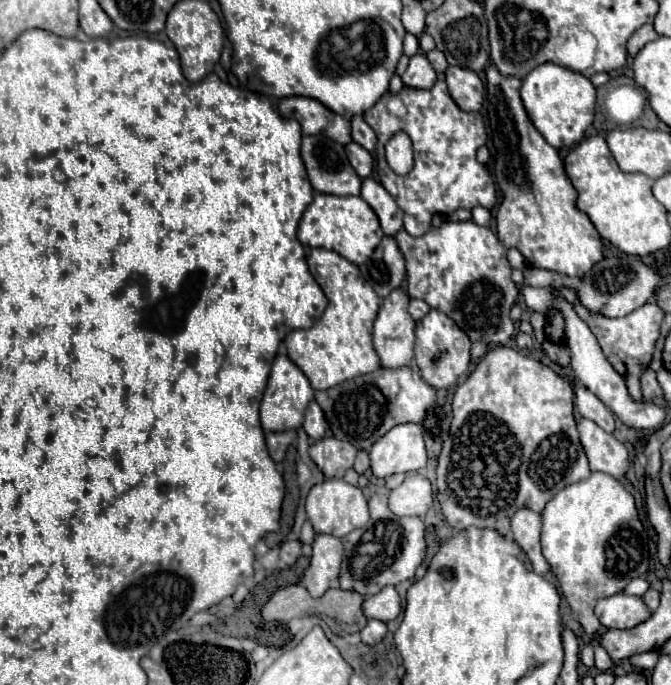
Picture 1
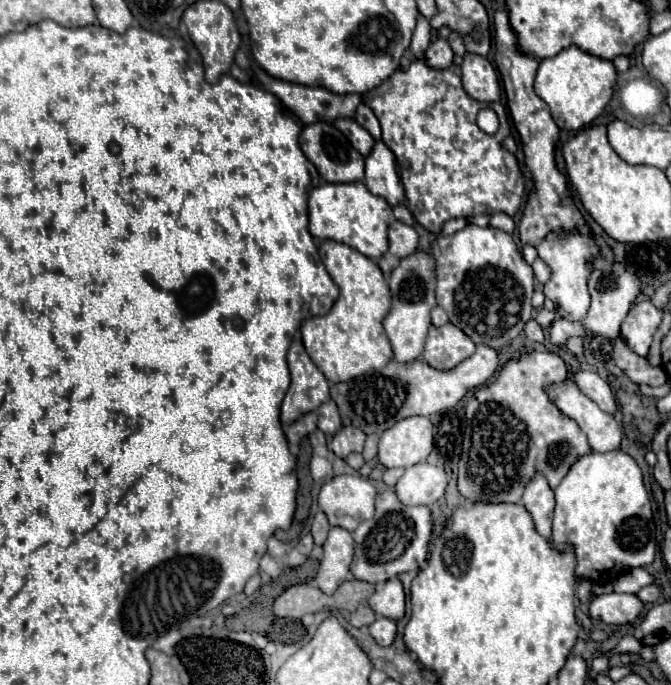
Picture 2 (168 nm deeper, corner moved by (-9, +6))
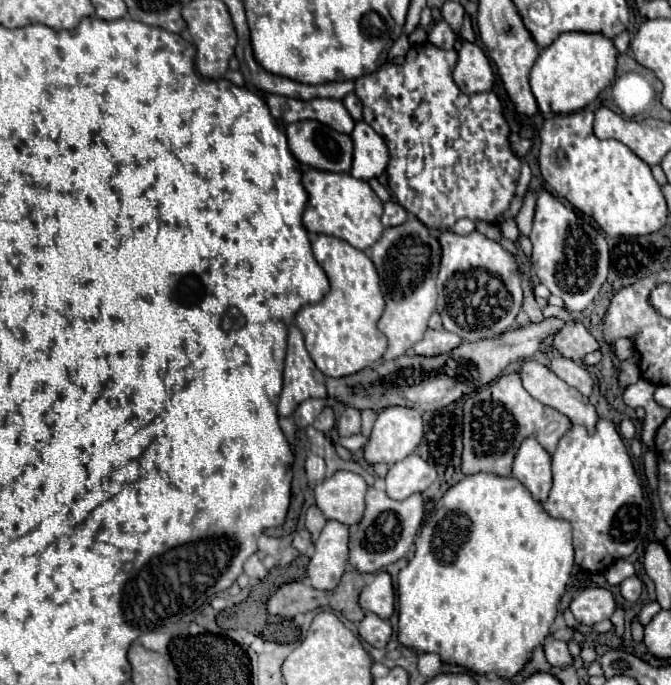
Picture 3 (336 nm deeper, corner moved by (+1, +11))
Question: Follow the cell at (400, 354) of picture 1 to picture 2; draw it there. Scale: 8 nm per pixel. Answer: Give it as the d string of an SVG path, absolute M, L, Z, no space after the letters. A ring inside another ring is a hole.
M416 251L408 257L402 257L398 267L390 275L392 291L392 309L384 319L386 335L394 349L394 359L400 363L414 361L422 355L428 329L432 325L430 311L436 307L436 261L426 251Z

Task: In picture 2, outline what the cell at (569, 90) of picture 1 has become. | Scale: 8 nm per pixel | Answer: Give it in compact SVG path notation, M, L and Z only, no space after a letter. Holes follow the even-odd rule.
M570 45L568 49L562 49L556 57L540 61L534 91L542 101L546 101L560 129L580 131L582 127L590 125L604 111L606 103L612 99L616 75L618 73L612 61L600 59L596 55L582 51L576 45Z

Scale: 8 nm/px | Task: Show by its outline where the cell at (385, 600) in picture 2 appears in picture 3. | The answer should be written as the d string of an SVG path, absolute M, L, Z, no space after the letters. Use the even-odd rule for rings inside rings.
M378 572L370 584L360 592L360 606L364 612L374 612L388 620L394 612L394 588L388 572Z

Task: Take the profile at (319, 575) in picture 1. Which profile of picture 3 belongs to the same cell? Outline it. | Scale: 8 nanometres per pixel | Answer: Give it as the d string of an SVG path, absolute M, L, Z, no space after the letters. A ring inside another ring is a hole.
M328 520L320 538L316 540L316 552L308 562L308 580L316 590L332 590L340 582L348 562L348 528L336 520Z

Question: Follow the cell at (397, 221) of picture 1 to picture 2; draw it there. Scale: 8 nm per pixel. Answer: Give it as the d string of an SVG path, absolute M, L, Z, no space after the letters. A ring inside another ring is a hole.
M376 141L370 155L366 157L364 185L368 185L372 193L384 197L390 205L398 205L404 201L398 161L394 153L384 145L384 141Z

